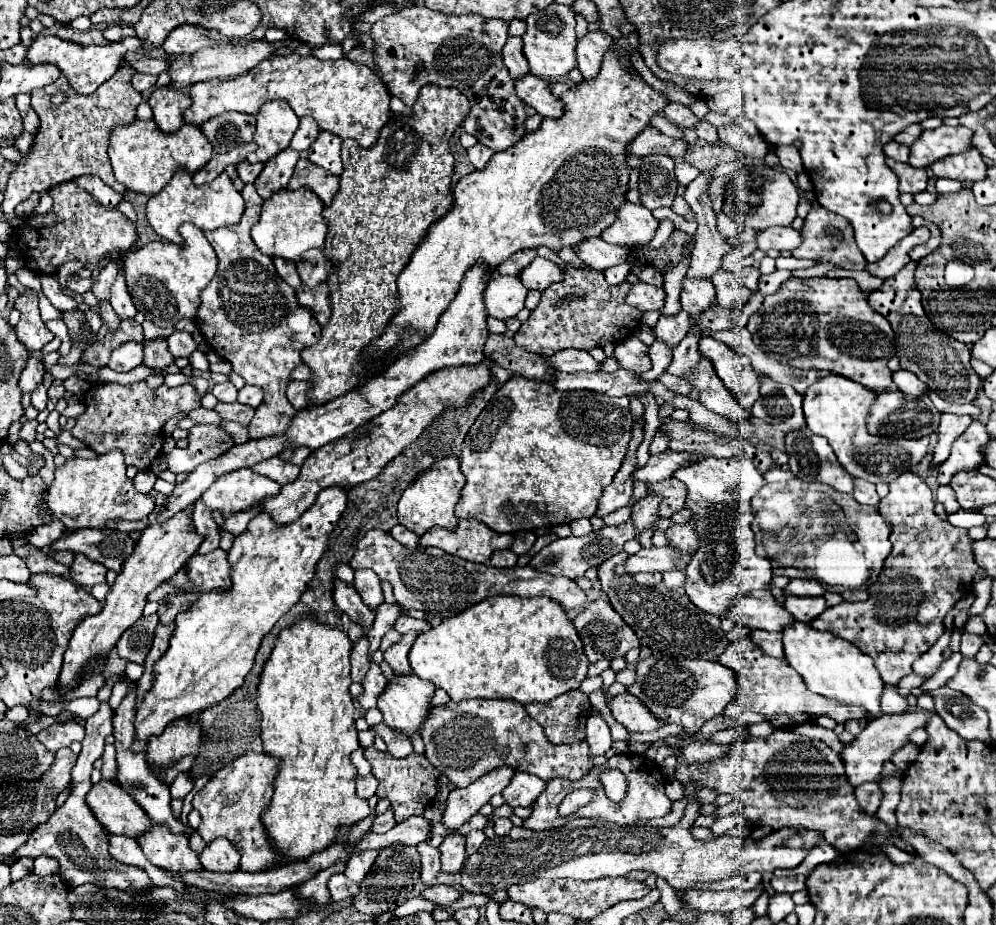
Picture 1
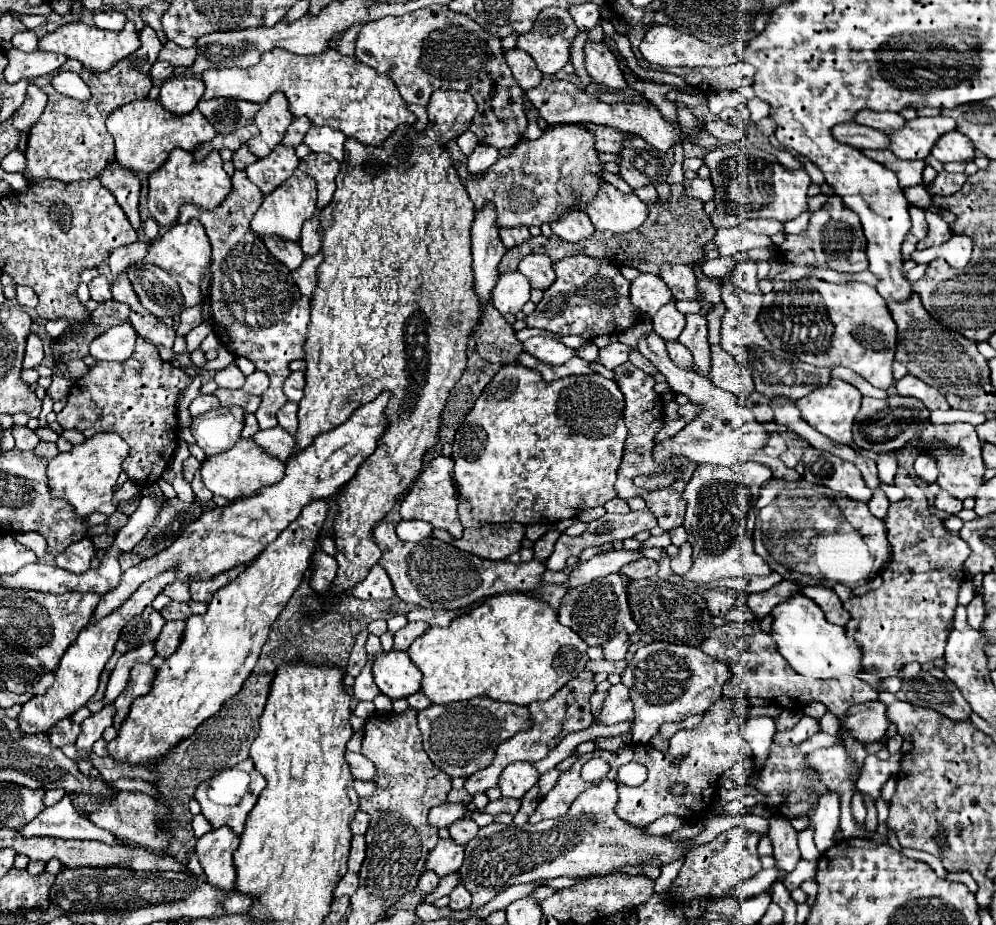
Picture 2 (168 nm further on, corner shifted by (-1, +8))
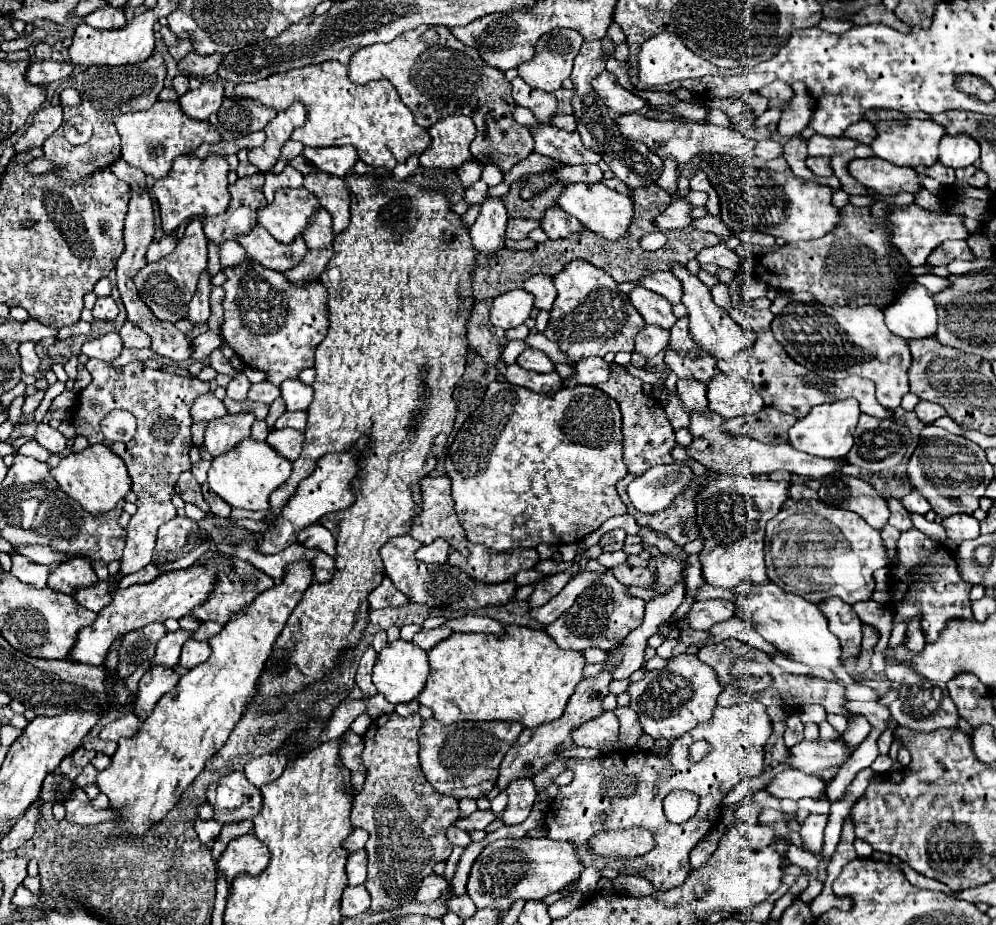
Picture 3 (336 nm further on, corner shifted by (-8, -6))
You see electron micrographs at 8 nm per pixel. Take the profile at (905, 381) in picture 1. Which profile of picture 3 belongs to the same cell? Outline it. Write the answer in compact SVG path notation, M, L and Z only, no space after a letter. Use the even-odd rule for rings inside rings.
M921 400L921 402L917 404L917 408L915 408L915 414L917 414L917 418L919 418L921 422L931 424L931 422L939 420L941 416L945 416L945 410L943 410L939 404L931 404L931 402Z

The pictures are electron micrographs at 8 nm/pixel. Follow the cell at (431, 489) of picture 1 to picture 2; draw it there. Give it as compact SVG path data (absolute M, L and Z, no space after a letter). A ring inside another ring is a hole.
M436 456L418 476L418 480L414 482L414 486L410 488L410 492L406 494L406 498L400 504L400 516L402 520L424 520L428 524L432 524L434 528L446 530L450 532L454 538L462 538L462 524L458 520L456 514L456 502L458 502L458 494L456 494L456 484L454 484L454 460L446 458L446 456Z

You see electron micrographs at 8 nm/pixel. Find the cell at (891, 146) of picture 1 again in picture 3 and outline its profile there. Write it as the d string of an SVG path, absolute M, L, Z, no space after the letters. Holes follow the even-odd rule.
M813 134L807 140L807 150L809 156L833 156L837 152L845 152L845 150L853 150L855 146L859 146L855 140L843 140L841 138L827 138L827 136L817 136Z

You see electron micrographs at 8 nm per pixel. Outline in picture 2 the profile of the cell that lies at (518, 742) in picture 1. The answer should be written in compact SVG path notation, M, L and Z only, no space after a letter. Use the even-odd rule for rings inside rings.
M476 696L466 702L432 704L418 714L418 728L424 738L424 750L434 766L438 766L450 778L466 778L490 766L498 744L518 732L530 730L530 726L532 718L526 706L510 706L510 702L498 702L486 696Z

